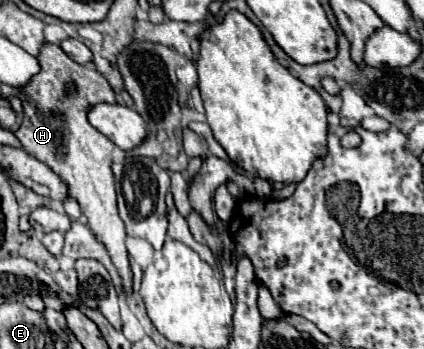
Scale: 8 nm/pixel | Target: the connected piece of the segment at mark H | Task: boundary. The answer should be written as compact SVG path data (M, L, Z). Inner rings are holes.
M44 44L40 50L38 62L42 66L40 74L36 74L28 86L24 86L22 94L18 94L24 102L24 122L16 132L24 152L34 156L36 160L44 162L52 168L54 174L66 184L70 196L80 204L82 214L88 220L88 228L94 232L96 240L104 244L108 250L120 278L124 284L126 294L132 292L132 268L128 262L126 250L126 228L118 216L116 206L116 184L112 176L112 142L100 134L88 122L88 108L94 108L100 102L116 104L118 96L110 88L108 80L100 76L94 68L76 64L66 52L56 44ZM66 82L76 84L74 94L66 94Z

